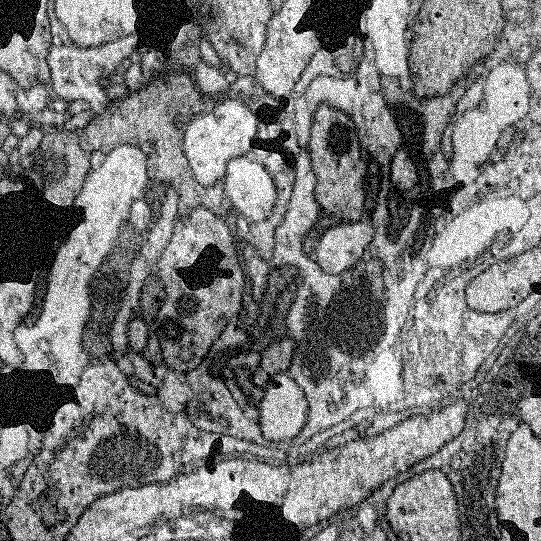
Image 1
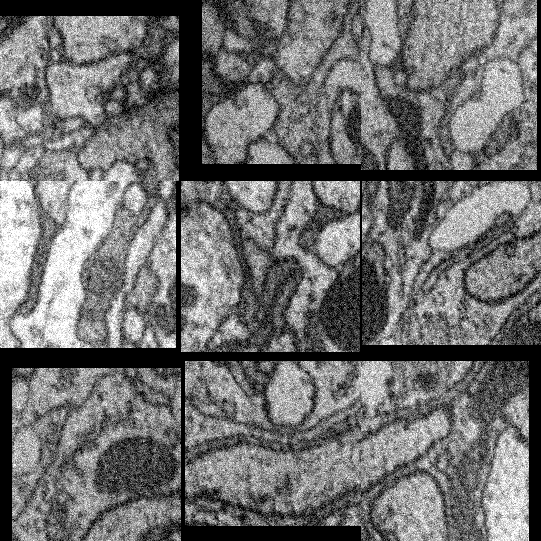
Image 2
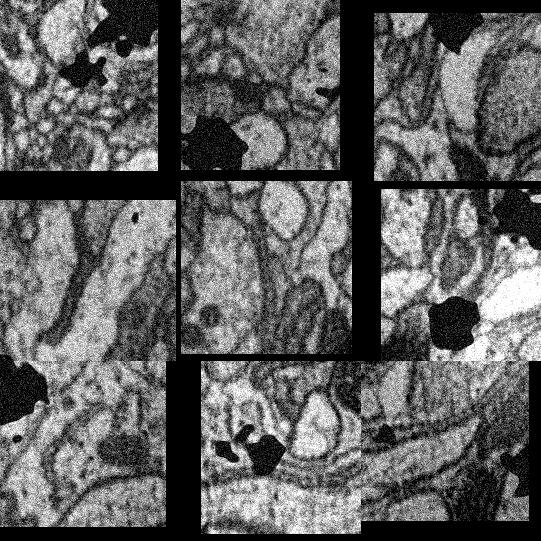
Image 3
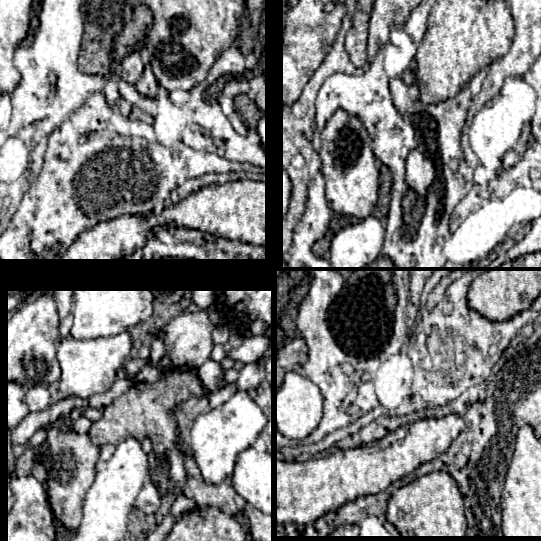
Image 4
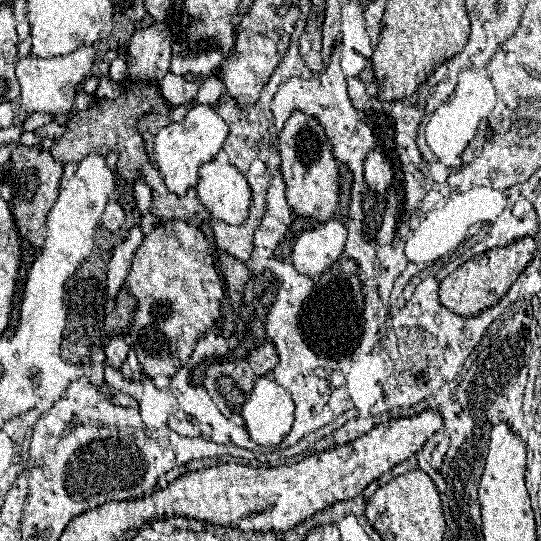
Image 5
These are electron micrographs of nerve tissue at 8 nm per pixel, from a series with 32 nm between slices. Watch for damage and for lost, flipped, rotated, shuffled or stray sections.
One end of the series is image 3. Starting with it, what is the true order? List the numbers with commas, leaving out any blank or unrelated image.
3, 1, 2, 5, 4

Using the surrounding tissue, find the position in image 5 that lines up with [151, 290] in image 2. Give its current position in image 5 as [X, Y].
[132, 309]

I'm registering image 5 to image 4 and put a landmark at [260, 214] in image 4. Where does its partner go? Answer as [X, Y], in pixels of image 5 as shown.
[249, 498]

